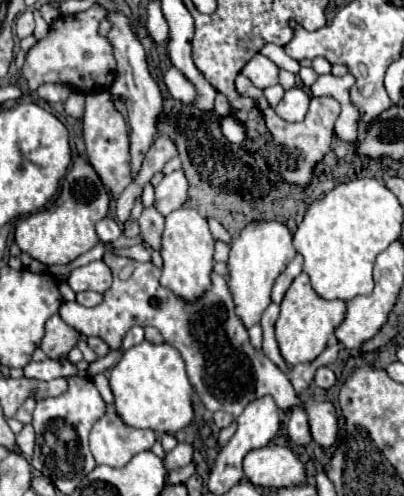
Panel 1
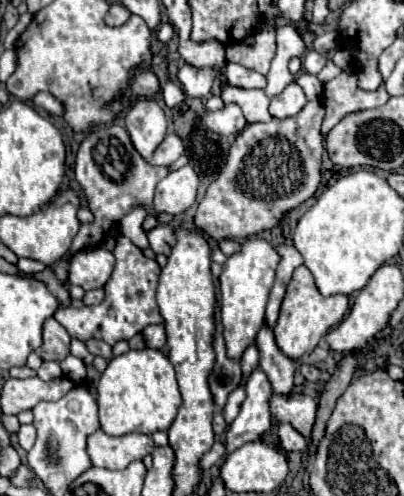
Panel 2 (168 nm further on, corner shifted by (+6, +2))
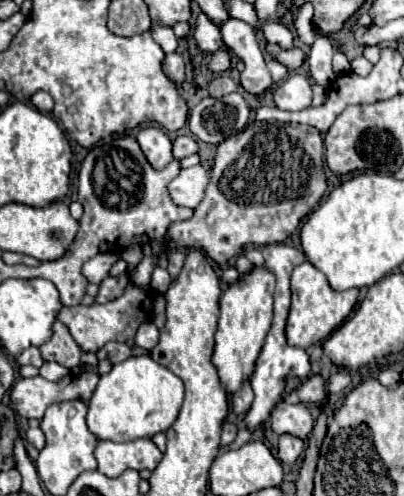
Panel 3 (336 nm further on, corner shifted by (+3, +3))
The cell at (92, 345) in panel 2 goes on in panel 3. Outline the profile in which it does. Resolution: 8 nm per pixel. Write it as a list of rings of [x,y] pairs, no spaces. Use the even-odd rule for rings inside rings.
[[[109,342],[101,350],[97,350],[97,358],[99,360],[107,358],[111,364],[119,364],[119,362],[127,360],[129,356],[131,356],[131,348],[127,344],[119,344],[119,342]]]

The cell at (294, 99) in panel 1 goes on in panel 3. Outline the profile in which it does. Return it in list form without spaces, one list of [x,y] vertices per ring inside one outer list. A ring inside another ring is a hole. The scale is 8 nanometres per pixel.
[[[293,74],[275,88],[273,100],[281,110],[303,110],[311,106],[311,84],[305,76]]]

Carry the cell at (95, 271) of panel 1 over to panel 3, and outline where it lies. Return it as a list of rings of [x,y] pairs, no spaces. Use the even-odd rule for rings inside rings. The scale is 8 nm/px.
[[[109,252],[97,254],[97,256],[89,258],[89,260],[83,264],[83,276],[85,276],[89,282],[93,282],[93,284],[101,284],[101,280],[109,276],[111,266],[113,266],[119,258],[121,258],[119,254],[109,254]]]

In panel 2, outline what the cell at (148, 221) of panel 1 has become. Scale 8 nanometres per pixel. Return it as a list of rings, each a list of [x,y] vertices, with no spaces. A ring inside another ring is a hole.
[[[158,225],[148,233],[148,239],[150,239],[150,249],[154,253],[164,253],[168,257],[170,249],[176,243],[176,233],[172,225]]]

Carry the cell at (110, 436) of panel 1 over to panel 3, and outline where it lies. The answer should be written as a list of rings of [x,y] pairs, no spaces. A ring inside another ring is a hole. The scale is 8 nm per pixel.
[[[139,438],[131,442],[121,442],[121,444],[111,440],[101,440],[95,448],[95,458],[99,462],[101,474],[109,478],[117,478],[127,468],[153,470],[161,462],[163,454],[159,452],[159,448],[151,438]]]

